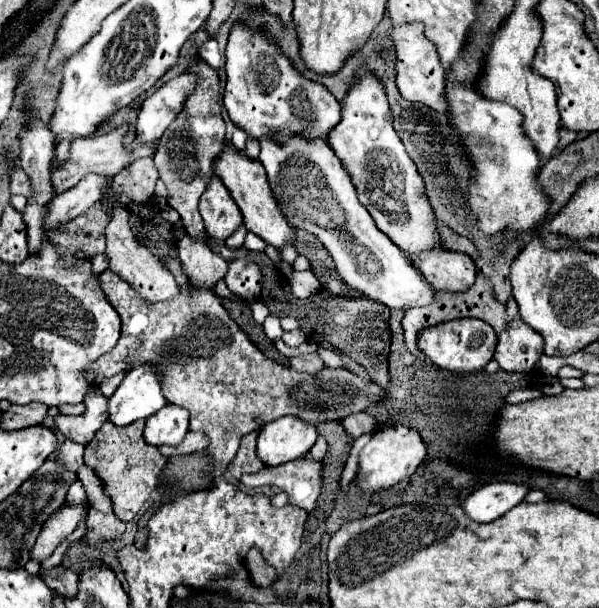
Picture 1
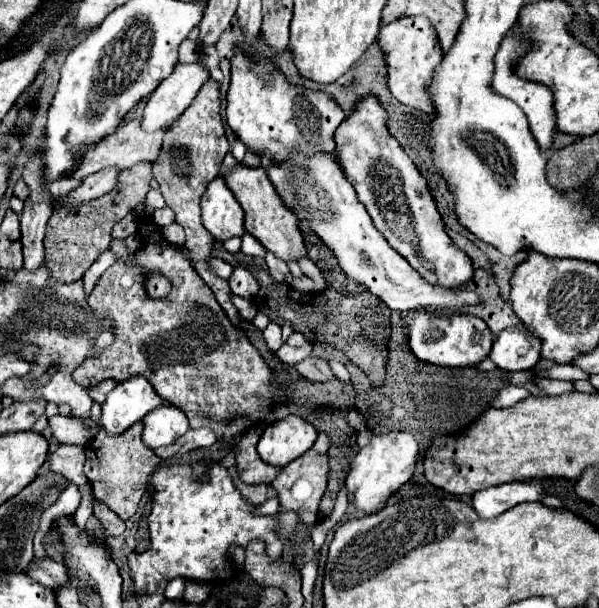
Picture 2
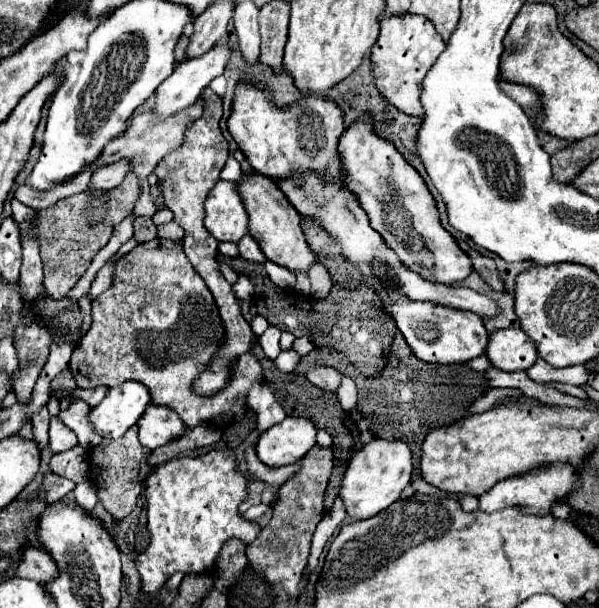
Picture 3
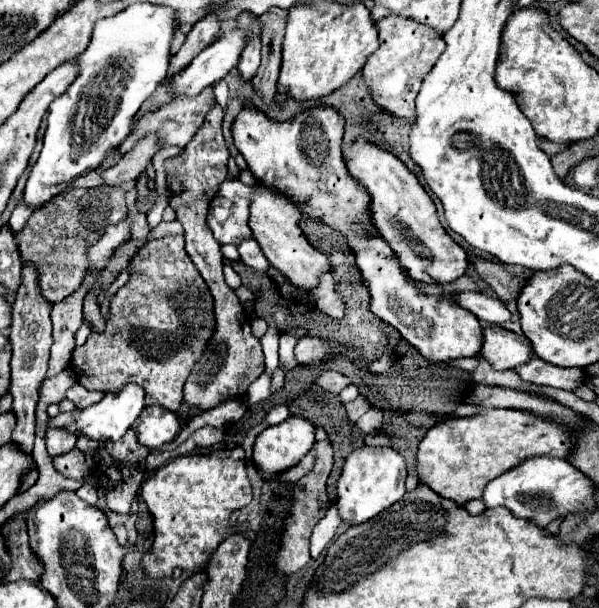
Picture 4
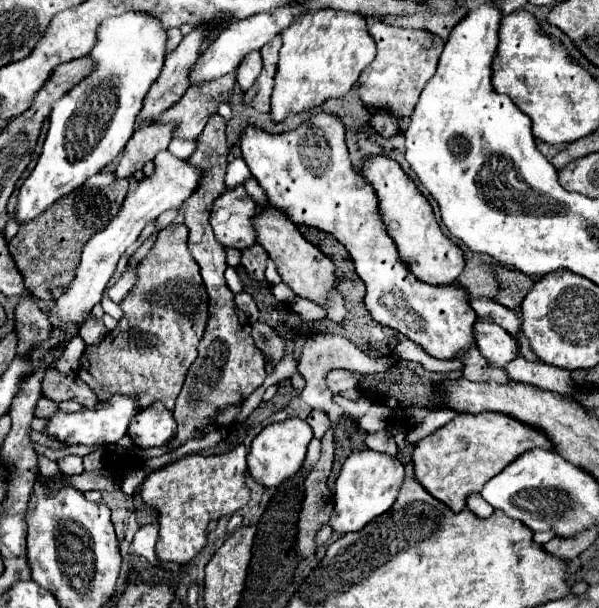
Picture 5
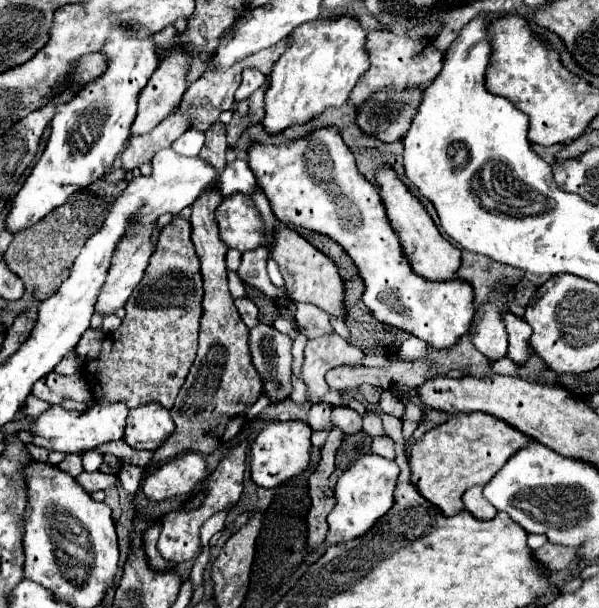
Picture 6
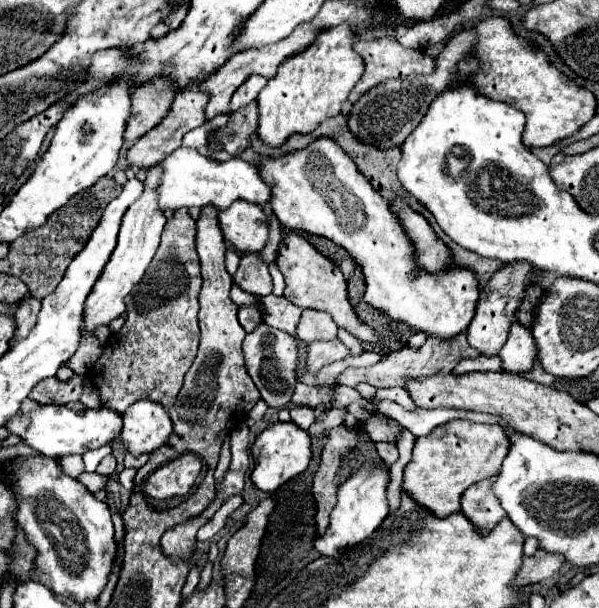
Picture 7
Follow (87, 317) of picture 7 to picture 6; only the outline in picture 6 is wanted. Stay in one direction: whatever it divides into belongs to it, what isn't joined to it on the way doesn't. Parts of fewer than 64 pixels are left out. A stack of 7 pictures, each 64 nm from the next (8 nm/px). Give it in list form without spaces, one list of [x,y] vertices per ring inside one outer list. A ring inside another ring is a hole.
[[[132,220],[132,228],[128,228],[128,232],[124,232],[116,256],[112,258],[112,268],[108,270],[108,280],[102,284],[100,288],[100,296],[96,298],[96,314],[100,316],[112,316],[116,310],[124,308],[128,296],[132,294],[132,290],[136,288],[136,284],[142,280],[144,270],[150,262],[150,256],[154,252],[154,244],[152,244],[152,234],[154,234],[156,224],[150,224],[148,228],[140,228],[140,224],[136,224],[136,220]]]

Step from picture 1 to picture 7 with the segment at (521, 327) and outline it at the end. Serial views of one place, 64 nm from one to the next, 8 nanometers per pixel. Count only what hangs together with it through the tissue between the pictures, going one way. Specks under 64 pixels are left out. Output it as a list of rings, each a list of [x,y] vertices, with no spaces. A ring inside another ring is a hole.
[[[504,264],[500,270],[496,270],[490,276],[484,292],[480,294],[476,316],[472,318],[466,330],[468,344],[472,348],[476,348],[480,354],[486,354],[486,356],[498,354],[498,350],[504,346],[508,338],[510,326],[516,322],[516,310],[526,294],[526,288],[536,282],[536,274],[538,274],[536,268],[528,268],[528,264]]]

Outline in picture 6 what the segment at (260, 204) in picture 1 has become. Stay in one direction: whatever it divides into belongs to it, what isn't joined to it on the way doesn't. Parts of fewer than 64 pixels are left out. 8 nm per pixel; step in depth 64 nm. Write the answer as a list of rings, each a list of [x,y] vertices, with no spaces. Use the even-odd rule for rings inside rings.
[[[286,224],[278,226],[278,232],[274,234],[274,244],[270,248],[270,256],[280,266],[280,272],[286,282],[286,296],[292,302],[308,302],[326,310],[330,316],[346,318],[344,280],[338,274],[338,266],[328,256],[316,250],[310,242],[306,242],[300,234],[296,234]]]

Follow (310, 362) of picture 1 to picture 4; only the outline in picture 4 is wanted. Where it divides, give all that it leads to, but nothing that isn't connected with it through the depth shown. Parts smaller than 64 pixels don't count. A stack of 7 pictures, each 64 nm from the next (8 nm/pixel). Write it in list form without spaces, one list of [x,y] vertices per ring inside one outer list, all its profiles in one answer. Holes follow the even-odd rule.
[[[323,370],[322,374],[316,378],[316,384],[318,384],[322,390],[326,390],[326,392],[340,394],[346,386],[352,384],[352,380],[340,372]]]

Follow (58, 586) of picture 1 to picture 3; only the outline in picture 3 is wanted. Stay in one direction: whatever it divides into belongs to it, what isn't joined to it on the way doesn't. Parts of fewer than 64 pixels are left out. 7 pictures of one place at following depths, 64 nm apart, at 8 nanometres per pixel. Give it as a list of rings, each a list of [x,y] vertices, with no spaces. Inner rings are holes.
[[[28,544],[28,548],[24,548],[24,556],[18,564],[16,576],[20,578],[34,578],[40,584],[46,584],[48,580],[52,580],[54,576],[58,576],[58,566],[52,564],[54,560],[44,554],[40,548]]]

